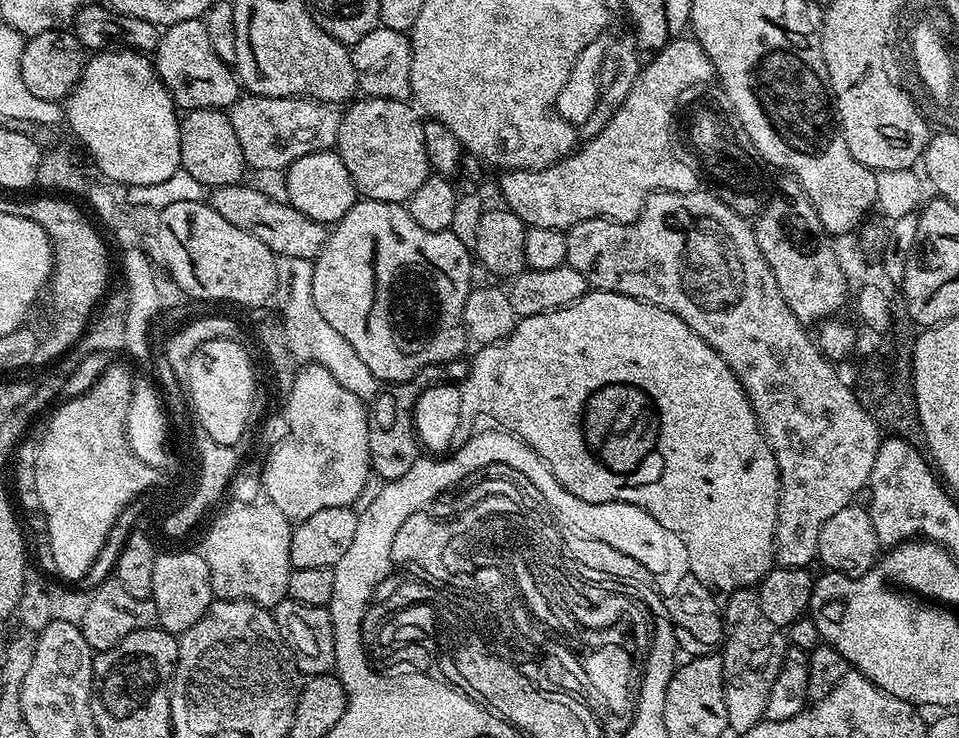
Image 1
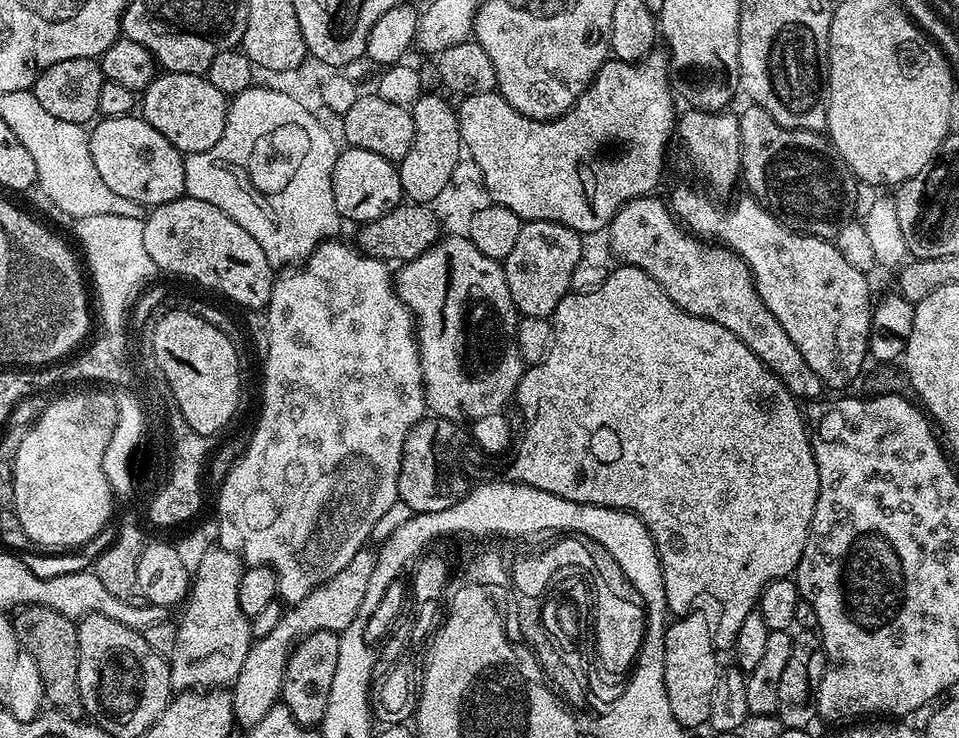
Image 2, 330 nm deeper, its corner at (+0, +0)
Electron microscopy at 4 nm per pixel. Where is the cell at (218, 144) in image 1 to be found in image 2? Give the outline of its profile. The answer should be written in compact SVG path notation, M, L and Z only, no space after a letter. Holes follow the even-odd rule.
M161 71L142 92L142 115L162 138L166 138L182 154L205 152L222 138L228 117L229 97L210 86L204 76Z

